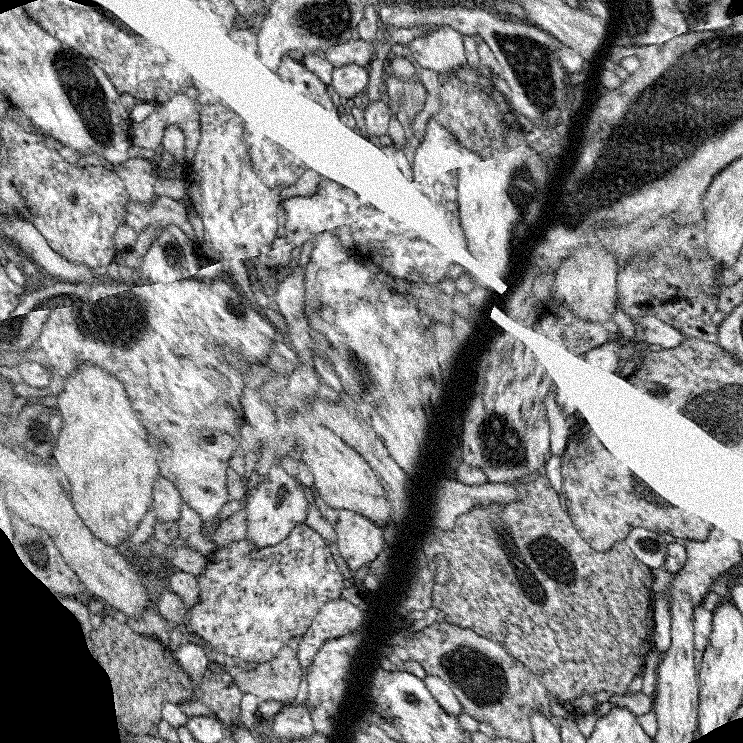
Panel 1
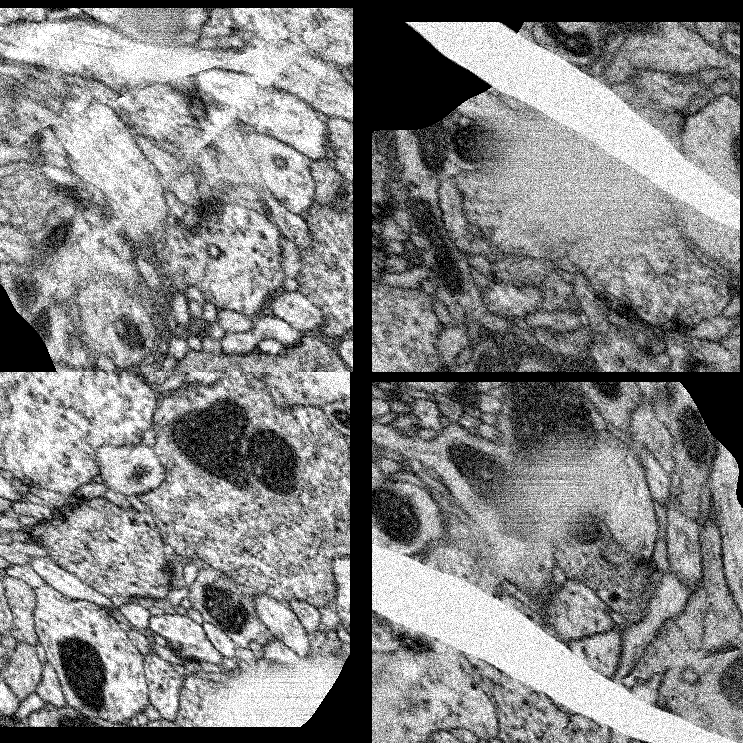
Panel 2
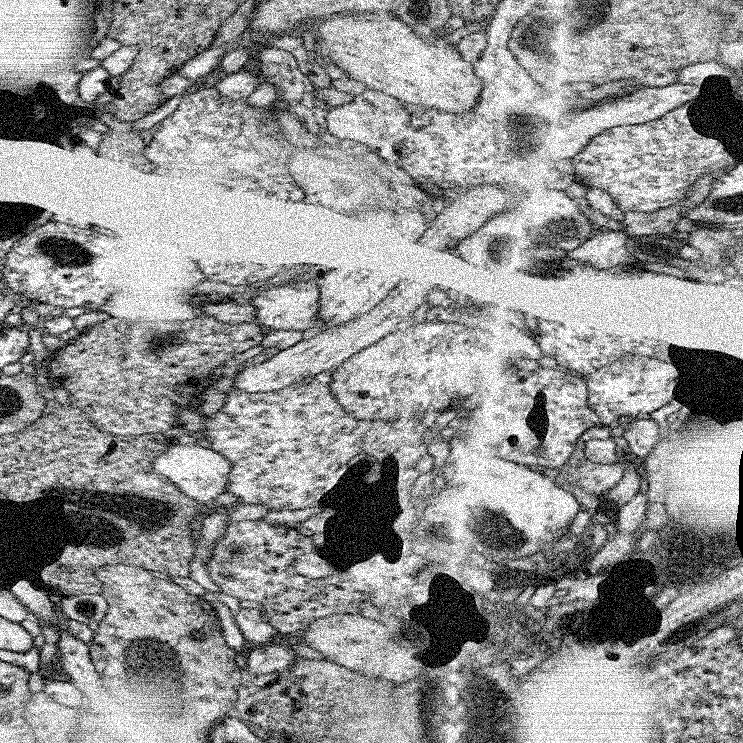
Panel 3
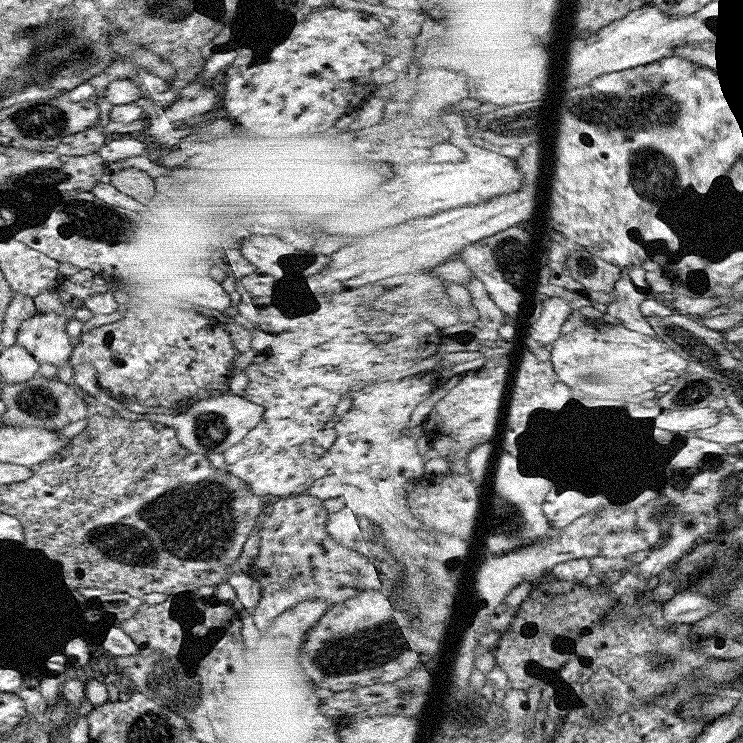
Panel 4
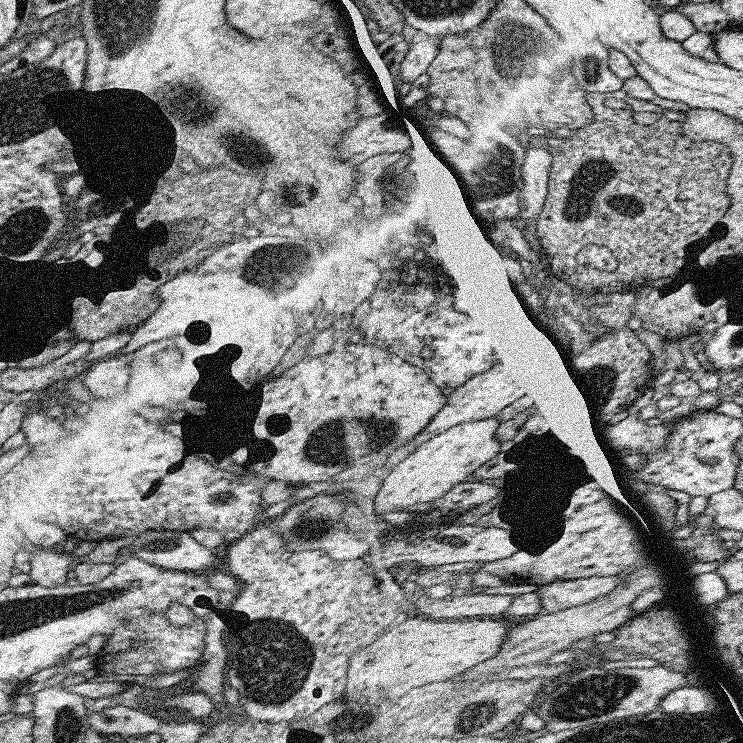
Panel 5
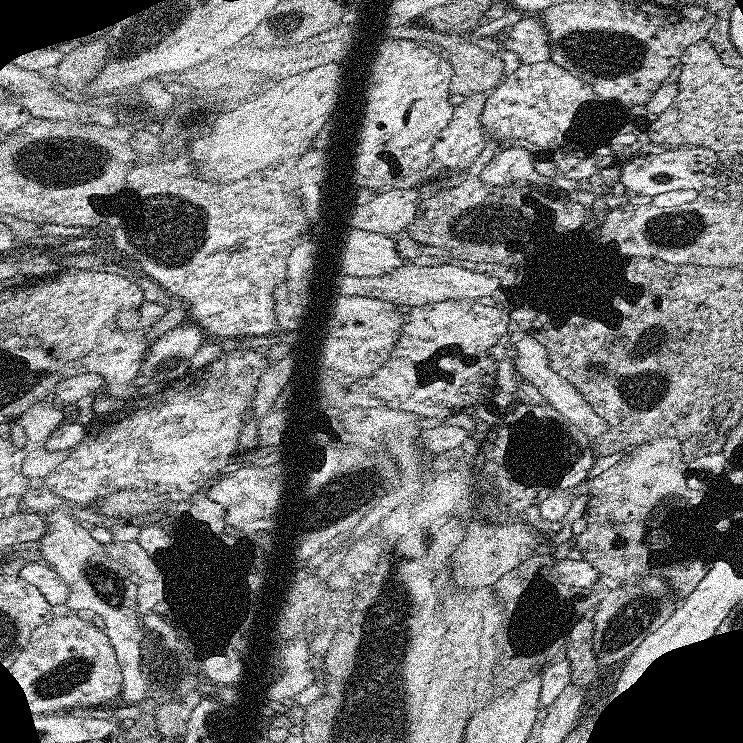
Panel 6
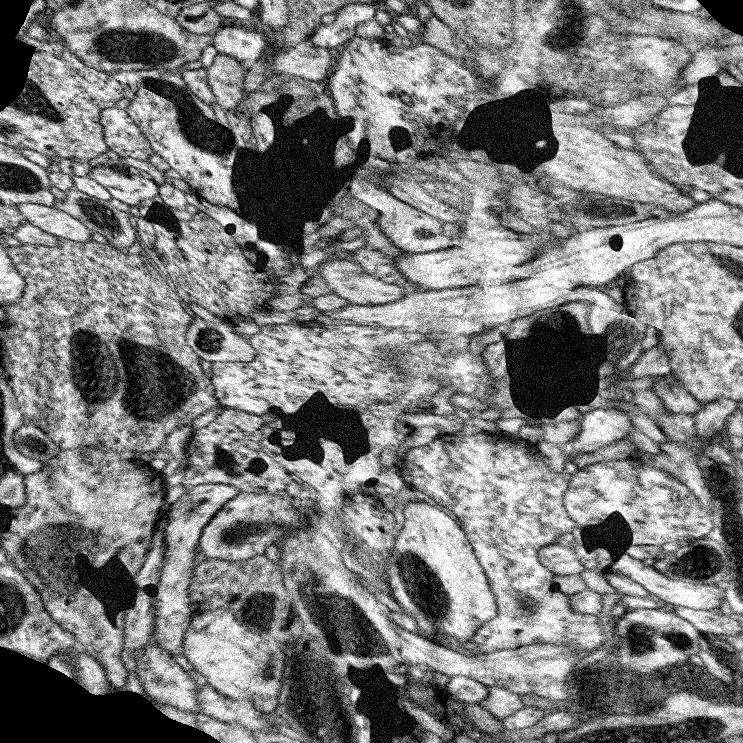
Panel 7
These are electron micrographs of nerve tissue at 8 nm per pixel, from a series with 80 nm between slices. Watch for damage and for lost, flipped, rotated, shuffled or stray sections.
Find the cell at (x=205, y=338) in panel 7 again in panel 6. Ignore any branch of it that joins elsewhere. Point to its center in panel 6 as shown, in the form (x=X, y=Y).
(x=532, y=365)

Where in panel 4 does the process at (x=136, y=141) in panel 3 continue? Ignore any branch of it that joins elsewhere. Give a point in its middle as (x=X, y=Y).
(x=136, y=184)

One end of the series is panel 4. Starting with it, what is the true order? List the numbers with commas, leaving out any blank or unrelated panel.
4, 7, 2, 3, 1, 6, 5

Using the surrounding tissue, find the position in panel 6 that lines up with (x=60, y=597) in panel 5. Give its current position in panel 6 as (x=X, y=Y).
(x=29, y=389)

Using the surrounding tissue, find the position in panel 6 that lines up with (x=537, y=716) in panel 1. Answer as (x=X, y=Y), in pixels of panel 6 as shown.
(x=741, y=235)

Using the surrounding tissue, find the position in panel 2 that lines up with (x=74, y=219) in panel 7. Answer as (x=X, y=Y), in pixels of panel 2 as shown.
(x=252, y=611)

